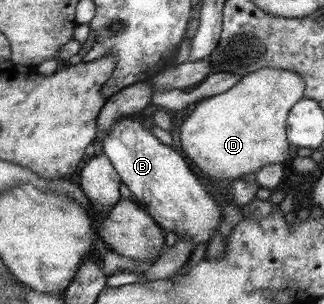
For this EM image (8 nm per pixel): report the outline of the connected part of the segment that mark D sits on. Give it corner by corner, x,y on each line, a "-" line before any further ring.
263,67
244,75
225,93
204,99
183,124
180,139
183,153
215,180
235,180
262,167
284,163
294,156
294,148
286,134
291,108
304,98
305,82
295,71

